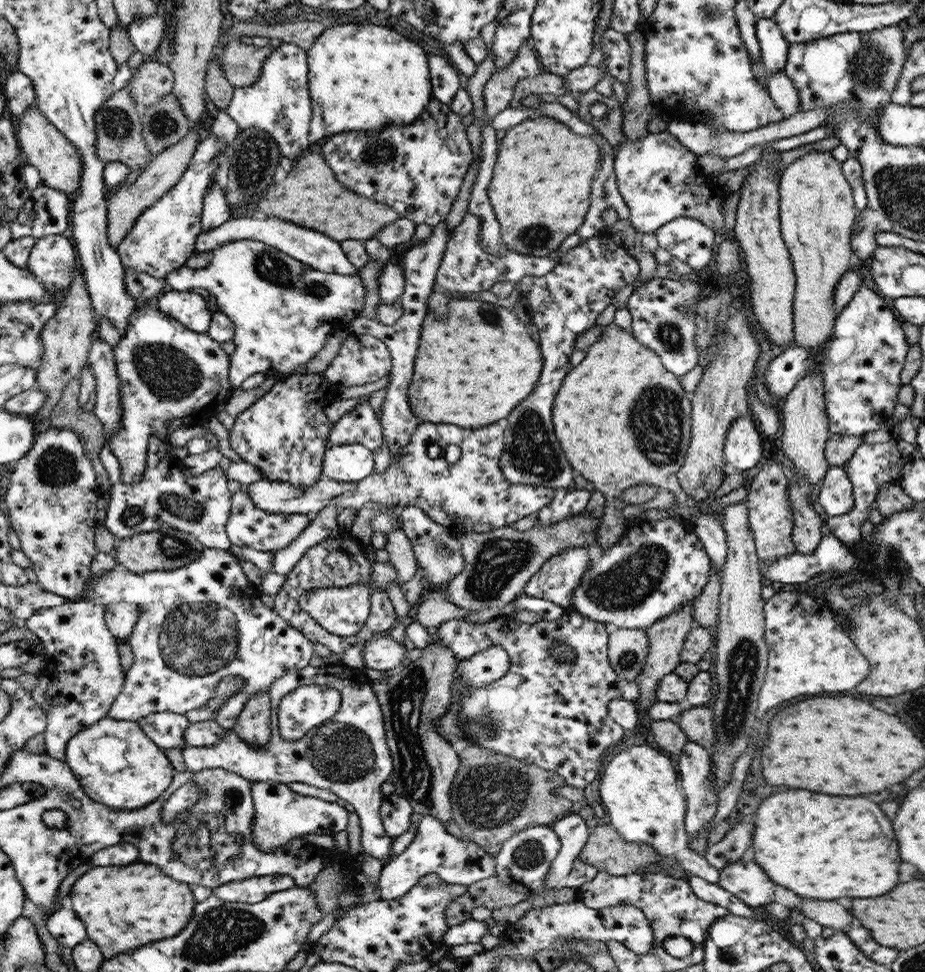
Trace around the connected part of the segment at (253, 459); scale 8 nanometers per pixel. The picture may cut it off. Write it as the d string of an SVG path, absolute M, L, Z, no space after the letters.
M296 373L280 380L262 399L249 406L236 419L230 428L230 445L243 461L246 461L262 471L264 478L288 481L297 488L313 486L323 475L323 458L326 456L328 439L332 436L334 422L330 422L324 413L324 408L339 400L341 386L329 382L322 373Z

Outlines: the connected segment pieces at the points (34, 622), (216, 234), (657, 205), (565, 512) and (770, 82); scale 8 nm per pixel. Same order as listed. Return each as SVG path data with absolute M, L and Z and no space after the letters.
M73 600L60 606L36 611L27 619L27 627L36 634L41 644L46 648L45 668L39 674L39 682L32 688L32 698L38 706L47 711L47 730L44 732L45 752L54 758L64 761L66 745L78 732L90 725L103 720L116 697L126 684L126 673L120 666L115 636L108 630L104 622L106 606L88 601L74 602Z
M260 214L235 216L218 228L212 228L208 232L202 232L198 238L198 249L202 252L211 252L212 249L224 245L224 243L239 240L258 240L272 248L288 254L296 260L307 263L316 270L328 271L343 275L359 274L356 268L347 258L341 247L341 242L308 227L298 226L292 221L286 221L276 216L263 216Z
M667 129L662 132L646 133L646 135L636 137L636 139L624 137L624 141L618 145L618 150L615 152L613 164L617 187L629 208L629 219L636 231L640 234L655 232L660 226L672 219L690 217L702 221L714 232L726 232L722 209L727 192L713 180L708 181L708 176L701 169L696 168L697 160L698 156L680 144L678 139Z
M573 489L572 491L560 490L555 492L554 499L539 510L538 525L550 525L562 521L570 515L580 513L588 507L591 498L590 492L586 490Z
M766 72L766 88L784 119L800 112L800 97L786 72Z

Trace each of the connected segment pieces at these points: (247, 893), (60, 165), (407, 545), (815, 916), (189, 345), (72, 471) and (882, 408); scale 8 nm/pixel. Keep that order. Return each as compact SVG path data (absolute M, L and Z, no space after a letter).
M271 875L228 882L213 891L217 898L223 899L225 902L257 904L271 897L271 894L292 889L295 886L295 880L290 876Z
M34 100L31 108L19 118L18 138L20 147L25 154L26 164L32 165L39 170L42 183L50 188L60 190L70 197L79 193L80 182L83 179L83 158L73 142L38 110L38 100Z
M394 530L386 536L385 549L389 554L389 562L396 568L398 583L401 585L414 578L418 570L417 560L415 558L412 544L403 530Z
M803 899L796 906L805 918L818 921L820 925L826 928L836 930L844 930L846 926L850 926L852 922L857 924L856 919L852 918L850 910L842 908L838 902L822 902L822 900Z
M141 306L128 318L128 329L120 342L113 347L117 362L117 374L121 379L121 400L124 417L119 430L111 435L105 446L112 449L122 465L123 480L136 484L146 470L146 449L151 436L169 438L171 432L190 424L201 424L208 417L216 417L232 395L228 370L231 356L226 354L207 332L190 330L175 318L154 307Z
M48 425L39 430L36 442L32 449L28 450L28 454L16 462L2 502L9 522L20 539L21 551L30 558L37 582L44 590L66 599L76 598L86 588L92 560L96 556L94 546L94 532L98 532L94 526L98 500L96 490L98 490L96 472L78 436L74 432L62 431Z
M862 279L854 297L837 314L834 329L828 335L822 351L815 356L806 347L790 346L787 348L780 356L772 360L765 372L766 389L769 390L770 396L772 395L783 402L801 378L818 370L821 373L825 411L831 435L865 436L866 433L884 427L892 428L894 409L896 402L898 402L897 395L902 386L900 374L905 364L909 346L906 342L906 336L904 336L904 330L902 330L902 319L891 307L891 302L870 289Z

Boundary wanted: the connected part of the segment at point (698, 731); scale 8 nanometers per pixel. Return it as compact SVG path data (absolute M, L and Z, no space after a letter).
M685 707L678 716L680 728L690 741L710 750L716 742L713 710L708 707Z

